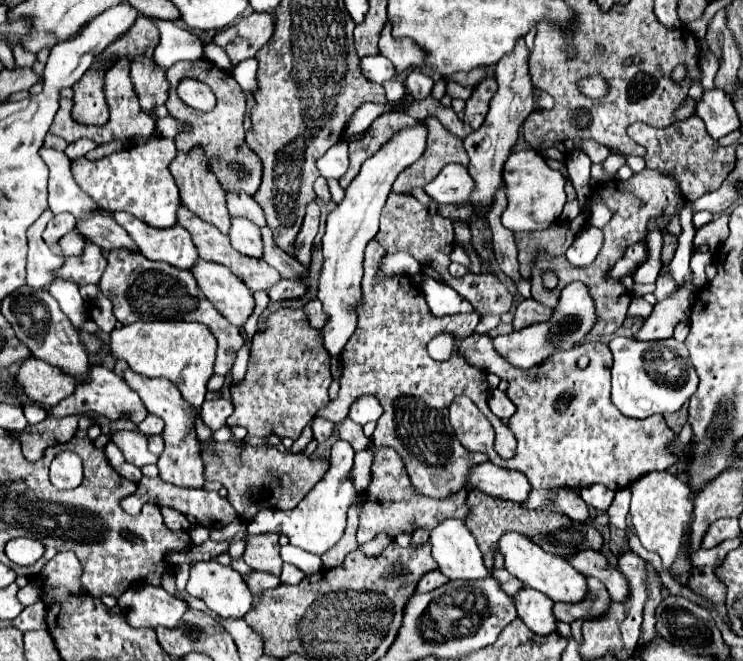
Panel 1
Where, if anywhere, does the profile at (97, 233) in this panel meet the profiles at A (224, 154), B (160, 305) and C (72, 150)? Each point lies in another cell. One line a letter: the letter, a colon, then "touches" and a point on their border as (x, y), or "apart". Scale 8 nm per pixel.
A: apart
B: touches (124, 249)
C: apart

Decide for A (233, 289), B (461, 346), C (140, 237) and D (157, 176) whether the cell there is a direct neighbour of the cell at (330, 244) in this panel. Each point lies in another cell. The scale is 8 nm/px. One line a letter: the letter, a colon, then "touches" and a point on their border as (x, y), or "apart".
A: apart
B: apart
C: apart
D: apart

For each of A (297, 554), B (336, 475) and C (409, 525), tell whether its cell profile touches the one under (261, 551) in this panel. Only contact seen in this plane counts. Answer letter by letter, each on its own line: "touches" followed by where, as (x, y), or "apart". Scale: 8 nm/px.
A: touches (280, 554)
B: touches (264, 532)
C: apart

